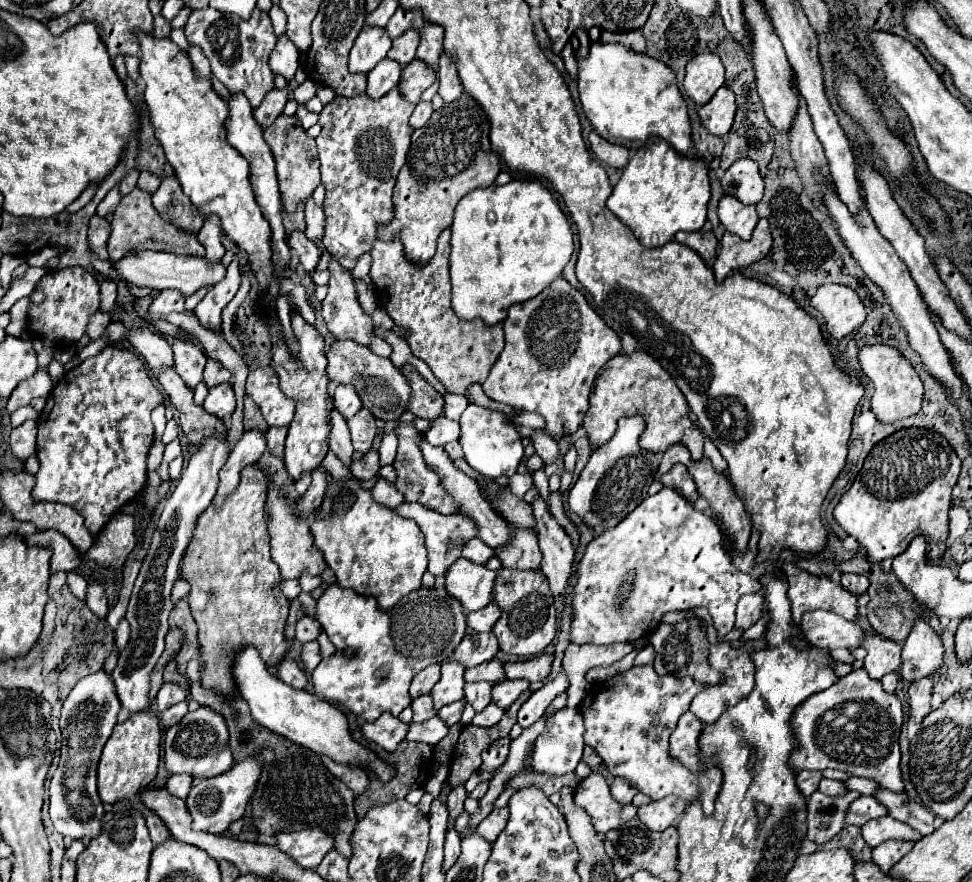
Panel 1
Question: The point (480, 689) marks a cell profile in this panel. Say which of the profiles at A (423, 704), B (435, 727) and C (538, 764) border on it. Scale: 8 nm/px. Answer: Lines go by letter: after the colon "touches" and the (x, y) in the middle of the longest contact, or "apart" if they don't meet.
A: apart
B: apart
C: apart

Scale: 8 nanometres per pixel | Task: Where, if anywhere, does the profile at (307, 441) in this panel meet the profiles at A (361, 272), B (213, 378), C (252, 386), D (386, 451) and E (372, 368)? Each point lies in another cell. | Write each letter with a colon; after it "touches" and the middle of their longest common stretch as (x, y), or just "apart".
A: apart
B: apart
C: touches (284, 394)
D: apart
E: touches (327, 366)

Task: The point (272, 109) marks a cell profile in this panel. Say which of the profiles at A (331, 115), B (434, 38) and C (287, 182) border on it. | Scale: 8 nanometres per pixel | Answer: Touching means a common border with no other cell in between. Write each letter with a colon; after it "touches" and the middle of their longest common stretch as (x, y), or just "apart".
A: apart
B: apart
C: touches (272, 121)

